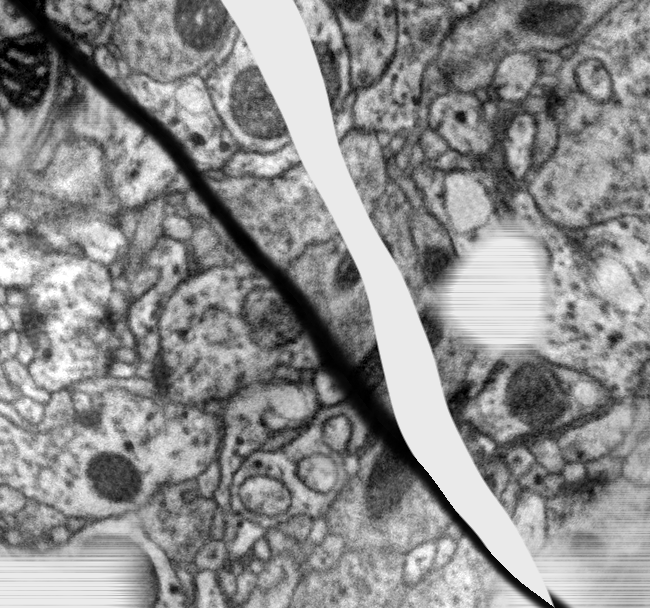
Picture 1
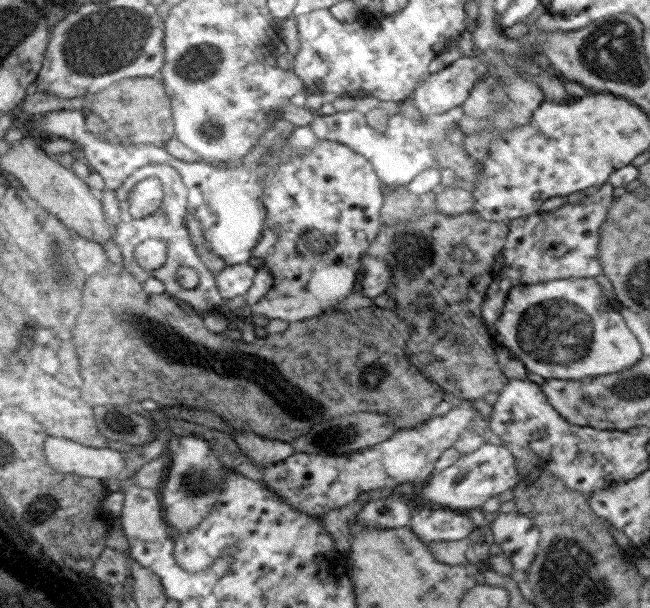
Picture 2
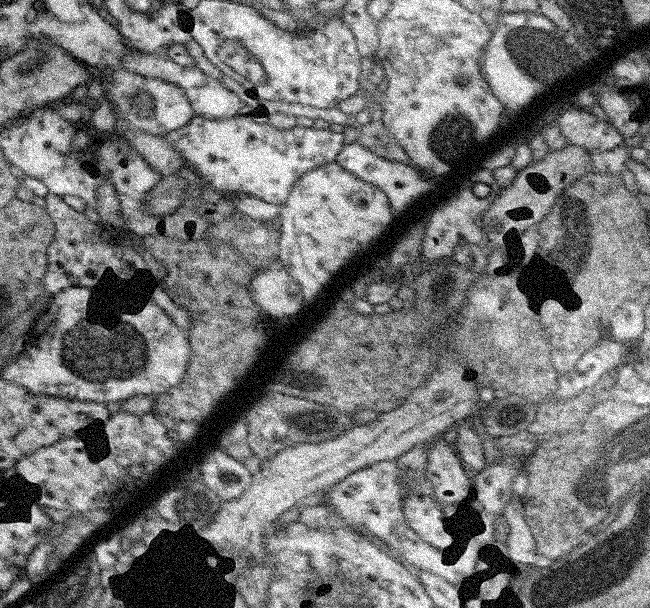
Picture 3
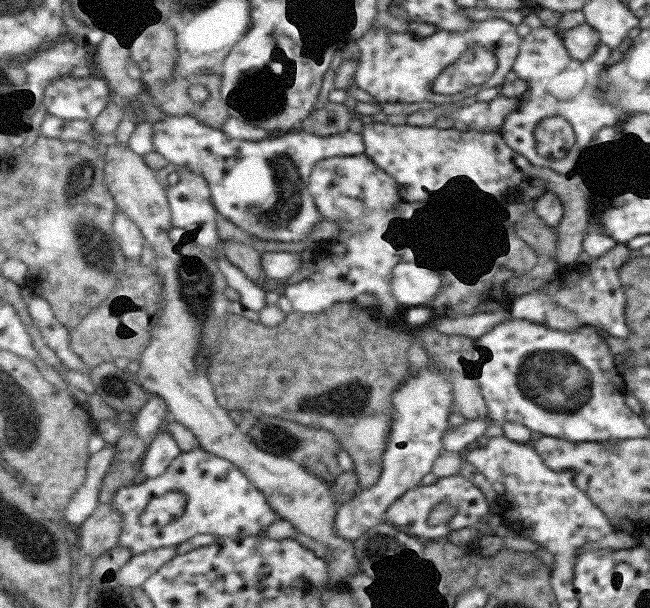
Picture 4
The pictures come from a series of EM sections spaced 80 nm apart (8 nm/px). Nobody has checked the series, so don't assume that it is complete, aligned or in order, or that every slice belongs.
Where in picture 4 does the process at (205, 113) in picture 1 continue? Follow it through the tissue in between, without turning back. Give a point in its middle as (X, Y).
(591, 291)

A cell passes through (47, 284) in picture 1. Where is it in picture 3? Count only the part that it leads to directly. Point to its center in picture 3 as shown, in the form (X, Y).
(314, 71)

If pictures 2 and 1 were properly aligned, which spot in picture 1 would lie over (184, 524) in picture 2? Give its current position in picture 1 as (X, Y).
(584, 395)

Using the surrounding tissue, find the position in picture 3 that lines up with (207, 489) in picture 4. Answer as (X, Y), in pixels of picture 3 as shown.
(388, 493)

